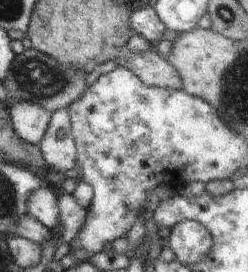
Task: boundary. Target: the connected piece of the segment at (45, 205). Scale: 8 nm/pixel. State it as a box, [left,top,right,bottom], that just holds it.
[28,185,61,233]

